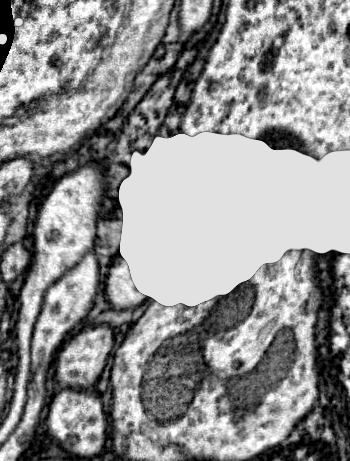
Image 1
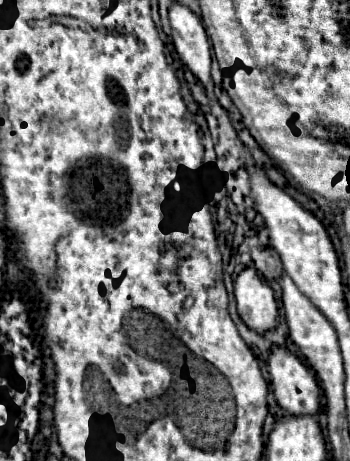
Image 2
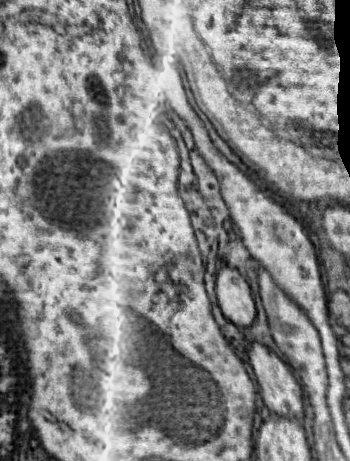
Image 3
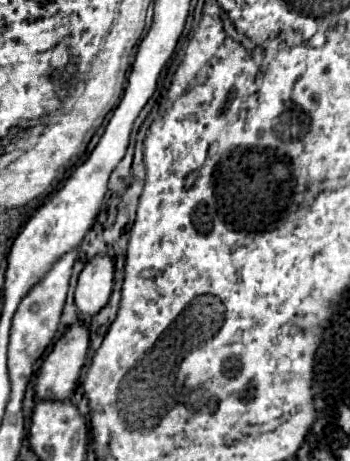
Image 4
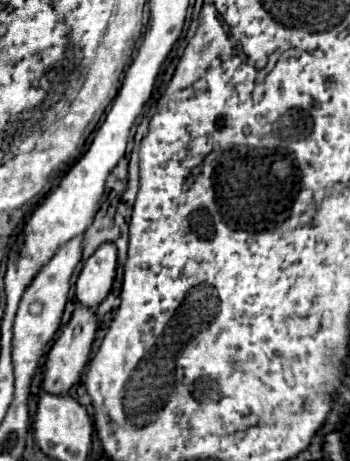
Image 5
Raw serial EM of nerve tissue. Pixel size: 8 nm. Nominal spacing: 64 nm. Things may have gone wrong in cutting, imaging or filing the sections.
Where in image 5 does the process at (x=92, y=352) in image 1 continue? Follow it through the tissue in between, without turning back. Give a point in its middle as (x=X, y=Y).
(x=68, y=357)

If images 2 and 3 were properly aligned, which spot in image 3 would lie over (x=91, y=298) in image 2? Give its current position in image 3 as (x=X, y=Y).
(x=77, y=292)

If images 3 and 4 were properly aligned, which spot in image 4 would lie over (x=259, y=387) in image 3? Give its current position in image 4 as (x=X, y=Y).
(x=77, y=382)

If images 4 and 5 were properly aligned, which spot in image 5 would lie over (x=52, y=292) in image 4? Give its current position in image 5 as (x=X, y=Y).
(x=54, y=293)

